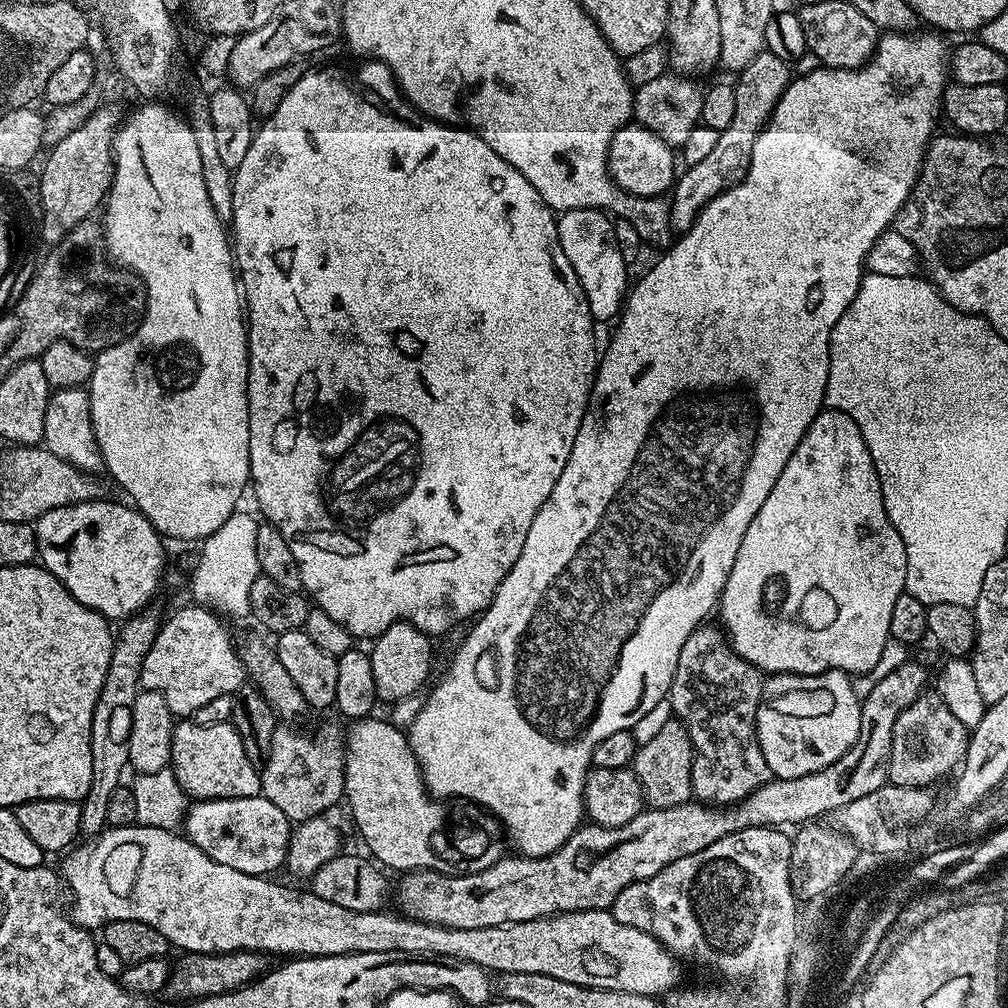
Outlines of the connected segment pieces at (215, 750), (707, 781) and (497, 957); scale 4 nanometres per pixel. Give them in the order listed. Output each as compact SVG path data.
M192 718L181 719L172 730L170 769L182 791L196 800L229 800L230 798L250 798L261 795L260 768L254 762L250 762L250 758L246 758L242 738L230 722L227 724L198 724Z
M708 627L695 628L690 638L686 638L686 646L682 646L682 654L678 654L678 666L674 670L667 697L672 701L673 717L683 724L692 743L693 797L709 806L731 806L773 779L756 737L756 711L764 696L766 676L733 650L727 635L719 627Z
M137 823L127 828L105 827L91 842L73 847L63 857L62 880L72 891L70 915L75 924L89 930L103 929L115 920L146 922L167 938L173 949L184 948L185 953L201 952L273 952L280 958L306 956L345 956L355 952L386 954L418 954L458 958L474 962L492 974L550 974L562 982L574 982L587 988L605 988L653 998L663 997L681 987L684 972L681 961L667 952L650 934L634 926L626 926L612 917L611 911L595 908L581 912L563 912L560 916L547 916L530 922L514 922L502 926L486 926L482 930L454 930L437 924L410 920L402 914L391 916L388 910L355 912L326 902L310 890L287 888L268 876L242 874L230 866L214 862L187 835L175 831L151 828Z

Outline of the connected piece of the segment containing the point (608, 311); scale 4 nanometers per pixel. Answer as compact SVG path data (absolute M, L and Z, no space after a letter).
M579 208L562 212L556 221L556 229L562 254L570 258L570 266L574 266L578 282L582 282L582 290L586 294L586 302L590 306L593 321L615 321L630 291L630 279L628 280L630 265L622 258L622 250L618 250L616 230L609 213L598 208Z

